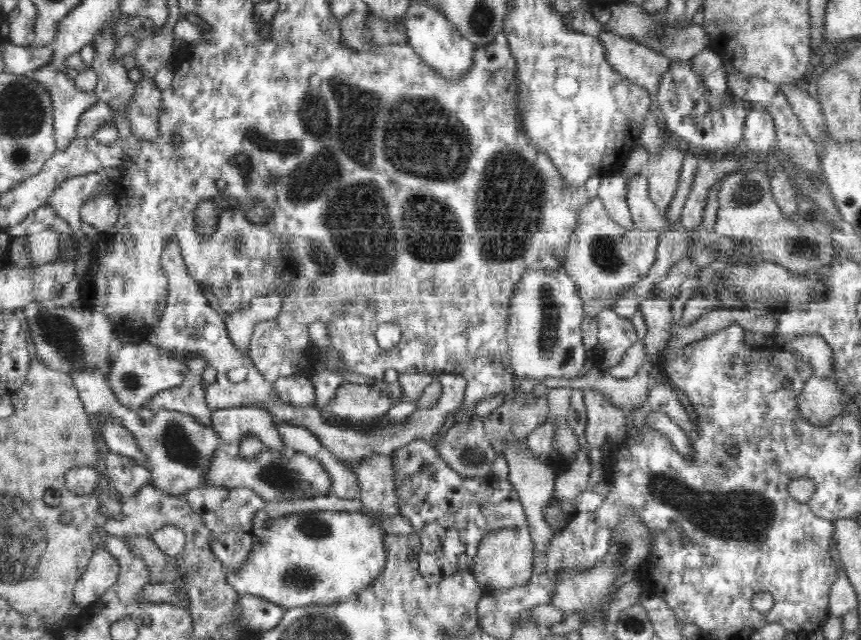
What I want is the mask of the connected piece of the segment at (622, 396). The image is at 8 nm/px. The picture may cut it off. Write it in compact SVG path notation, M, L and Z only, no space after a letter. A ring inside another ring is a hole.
M647 360L632 378L614 378L609 372L592 367L585 376L565 382L572 389L594 389L604 395L604 399L627 413L646 405L649 397L650 370L653 362Z

